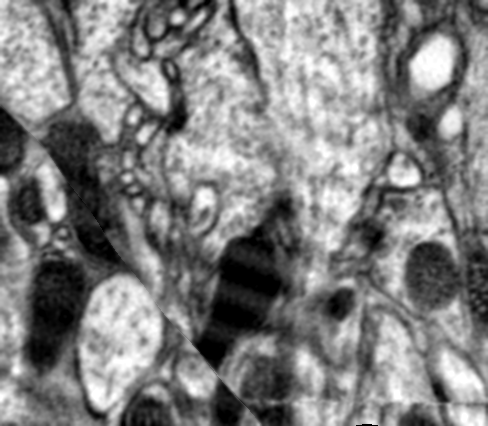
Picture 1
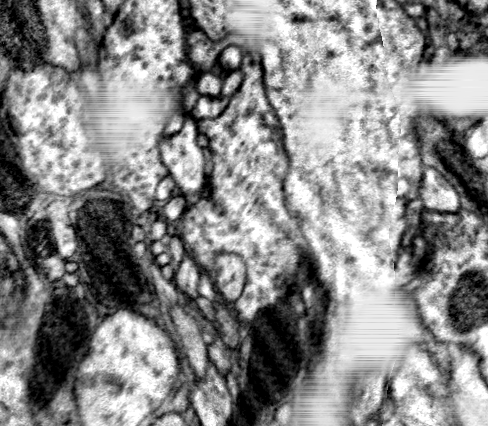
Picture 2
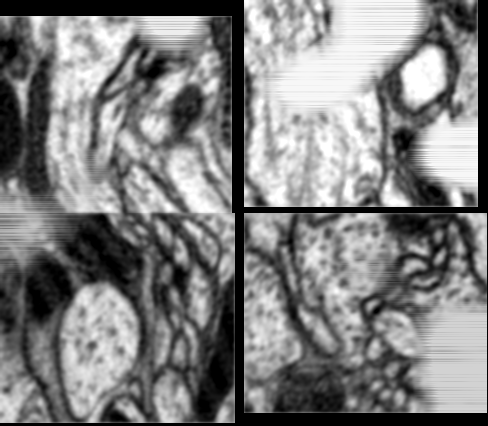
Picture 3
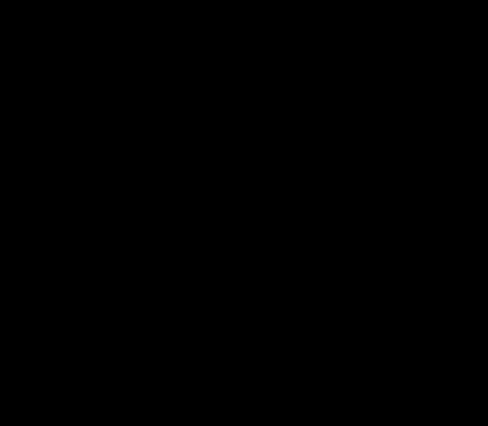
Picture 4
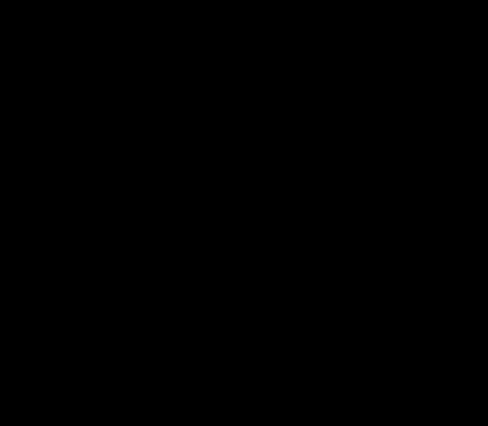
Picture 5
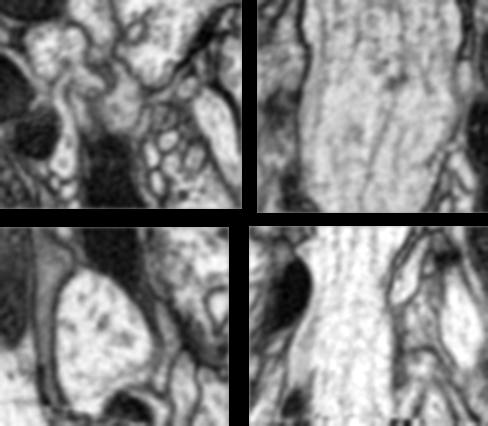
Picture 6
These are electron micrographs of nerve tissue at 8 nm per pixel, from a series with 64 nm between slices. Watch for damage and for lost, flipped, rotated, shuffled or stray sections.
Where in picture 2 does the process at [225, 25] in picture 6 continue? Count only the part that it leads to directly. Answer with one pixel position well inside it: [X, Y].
[208, 85]

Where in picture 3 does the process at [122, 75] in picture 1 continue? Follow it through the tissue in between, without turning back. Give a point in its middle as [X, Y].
[395, 325]

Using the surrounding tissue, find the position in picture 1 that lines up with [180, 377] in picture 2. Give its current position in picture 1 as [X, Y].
[167, 349]

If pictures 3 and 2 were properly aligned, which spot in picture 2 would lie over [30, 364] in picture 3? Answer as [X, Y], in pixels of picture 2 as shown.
[47, 419]

